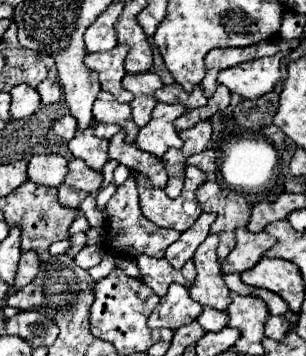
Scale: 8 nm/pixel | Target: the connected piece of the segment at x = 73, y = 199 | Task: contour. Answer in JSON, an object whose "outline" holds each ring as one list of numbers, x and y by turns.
{"outline":[[60,184,60,186,58,186,58,202,60,202,62,206,66,206,66,208,78,208,80,202,82,202,86,196,88,196,86,192,74,190,74,188,66,186,66,184]]}

